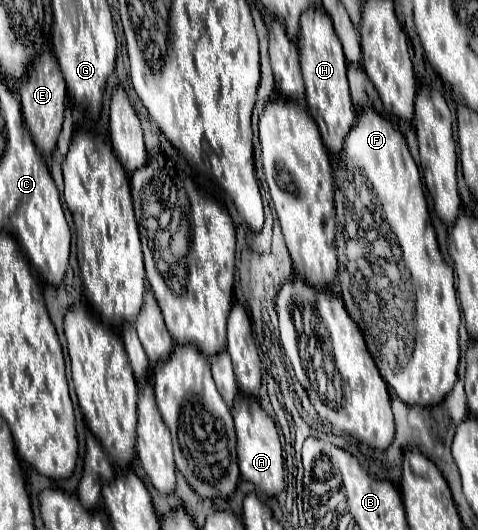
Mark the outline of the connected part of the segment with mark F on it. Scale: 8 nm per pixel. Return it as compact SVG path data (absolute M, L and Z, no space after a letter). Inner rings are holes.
M371 107L363 109L355 127L349 131L343 147L343 161L349 169L359 169L367 177L371 193L397 237L403 261L407 269L411 269L411 285L415 291L415 337L411 353L407 353L407 367L399 367L399 373L391 373L385 383L407 405L437 405L451 393L457 379L461 313L455 297L453 269L443 261L429 221L419 169L401 131Z

